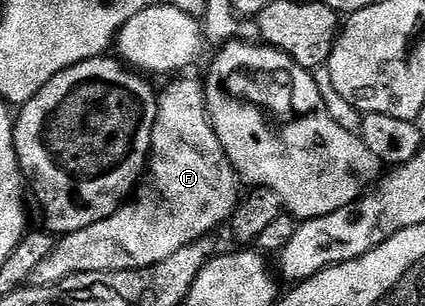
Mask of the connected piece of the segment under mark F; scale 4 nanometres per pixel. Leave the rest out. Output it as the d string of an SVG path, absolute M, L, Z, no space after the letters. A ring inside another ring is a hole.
M175 77L167 81L170 83L166 87L161 87L144 181L135 189L132 200L123 204L112 217L92 224L92 228L80 228L80 232L61 235L55 241L53 252L36 267L36 272L32 272L29 285L55 286L56 283L71 278L74 274L139 270L155 266L168 260L168 256L176 256L180 248L213 235L213 230L233 212L234 205L236 210L239 205L240 179L234 173L234 165L228 160L212 128L210 117L206 115L206 88L203 79L182 77Z

